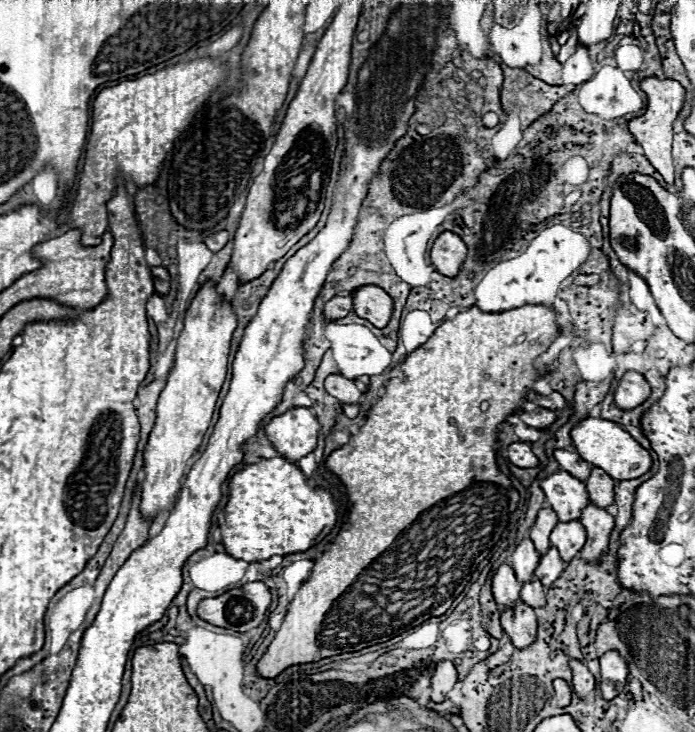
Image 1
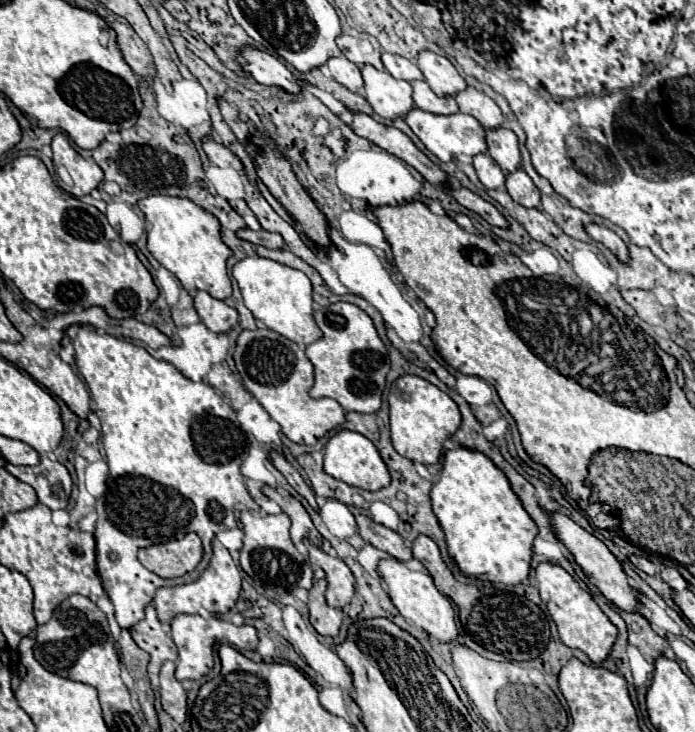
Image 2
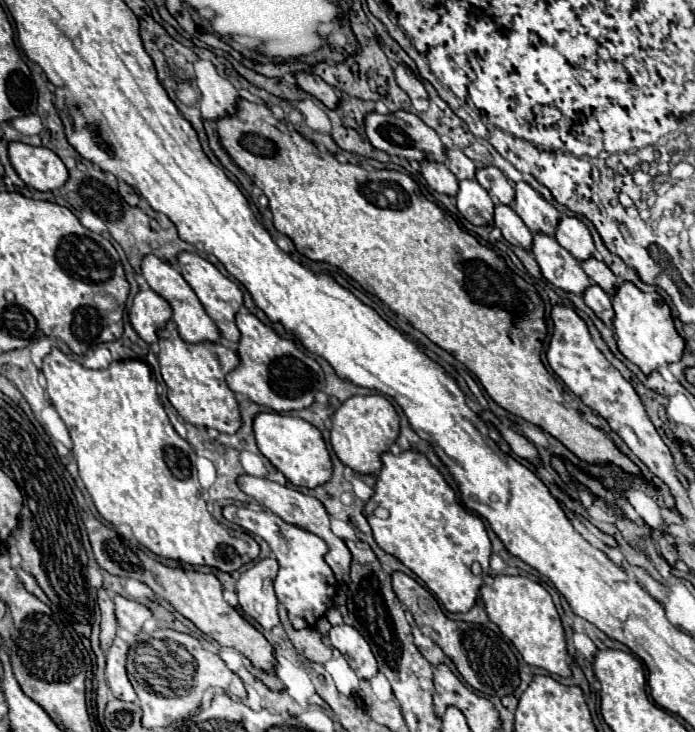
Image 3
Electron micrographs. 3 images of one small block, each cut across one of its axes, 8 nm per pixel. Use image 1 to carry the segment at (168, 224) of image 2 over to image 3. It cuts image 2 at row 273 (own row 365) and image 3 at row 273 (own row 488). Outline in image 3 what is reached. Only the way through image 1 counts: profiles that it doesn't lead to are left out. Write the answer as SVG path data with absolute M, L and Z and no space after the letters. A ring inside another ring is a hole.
M146 256L142 260L142 276L146 278L148 286L160 294L172 308L172 320L178 326L178 334L184 342L188 344L198 344L198 342L218 342L220 340L220 332L216 328L216 324L212 322L212 318L204 312L198 296L194 294L194 290L188 286L188 282L182 278L182 274L178 270L174 270L168 262L156 258L156 256Z

